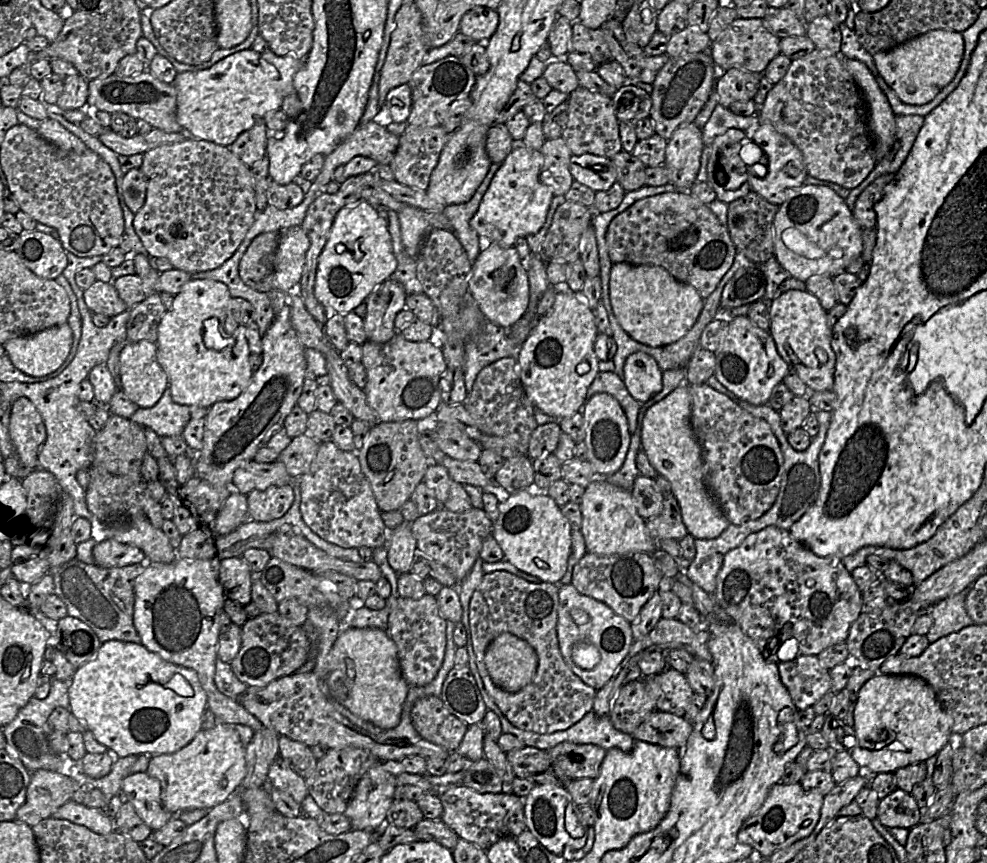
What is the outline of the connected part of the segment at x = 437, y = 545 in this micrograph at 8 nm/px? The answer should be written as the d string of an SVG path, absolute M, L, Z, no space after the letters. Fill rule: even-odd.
M472 507L464 512L453 512L444 508L419 516L410 526L418 552L447 567L461 583L480 556L483 541L492 534L493 523L483 509Z

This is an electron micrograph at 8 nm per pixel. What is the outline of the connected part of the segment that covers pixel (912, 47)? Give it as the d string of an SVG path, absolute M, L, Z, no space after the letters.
M935 29L872 57L880 75L902 102L923 105L932 101L953 80L961 65L964 48L962 33Z

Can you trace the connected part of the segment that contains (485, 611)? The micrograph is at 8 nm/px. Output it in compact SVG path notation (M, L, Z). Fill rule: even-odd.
M497 570L484 574L469 605L476 664L486 690L513 726L538 734L552 734L577 723L592 710L597 692L571 671L561 654L557 636L558 590L559 586L554 583L532 583L510 572ZM504 632L527 641L538 657L532 681L515 693L498 687L490 677L485 664L488 645Z

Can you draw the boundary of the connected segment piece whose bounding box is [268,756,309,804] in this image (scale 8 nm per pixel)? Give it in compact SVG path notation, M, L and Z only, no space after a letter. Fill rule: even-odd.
M277 756L269 767L268 782L274 788L291 795L299 804L309 794L305 779L280 756Z

